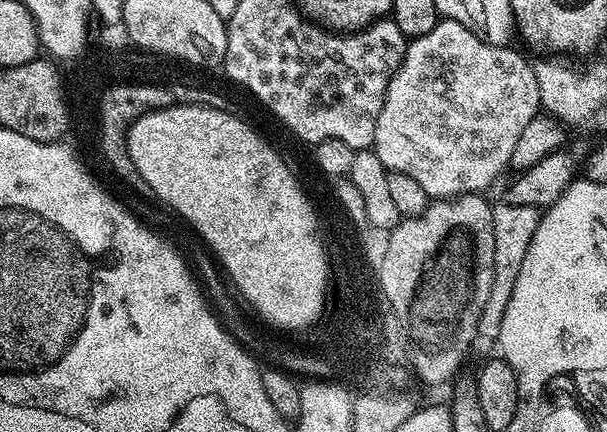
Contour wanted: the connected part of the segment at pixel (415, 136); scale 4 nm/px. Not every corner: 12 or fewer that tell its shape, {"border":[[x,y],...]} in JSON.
{"border":[[444,19],[412,38],[373,152],[480,194],[542,112],[535,68]]}

